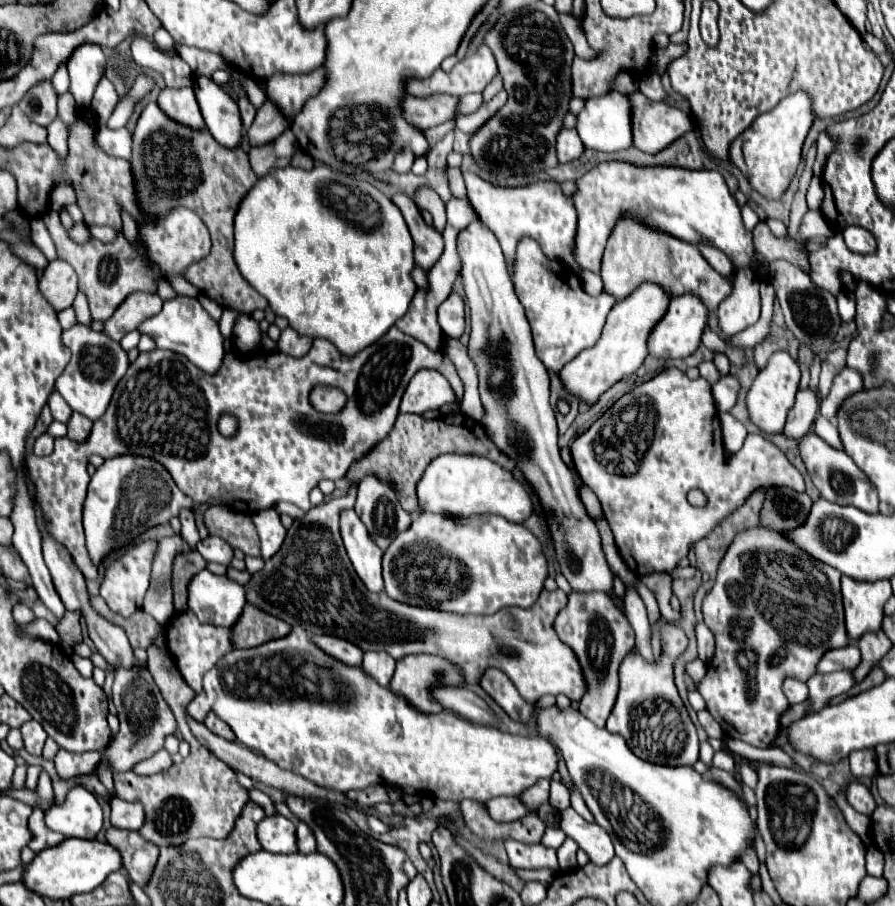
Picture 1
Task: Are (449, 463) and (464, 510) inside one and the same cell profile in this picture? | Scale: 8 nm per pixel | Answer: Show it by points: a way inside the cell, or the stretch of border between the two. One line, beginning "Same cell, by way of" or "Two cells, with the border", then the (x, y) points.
Same cell, by way of (461, 486)

